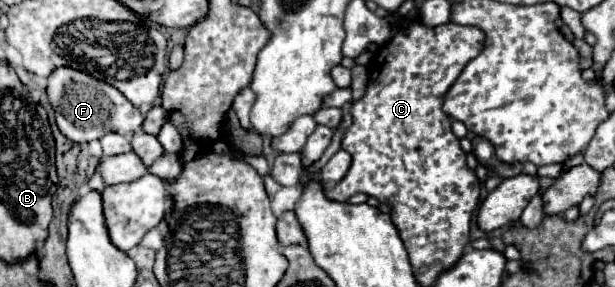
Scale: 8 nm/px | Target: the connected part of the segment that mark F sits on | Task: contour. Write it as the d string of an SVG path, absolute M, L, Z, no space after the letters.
M55 68L47 78L47 98L55 110L55 122L63 136L81 144L99 140L107 132L133 134L143 124L143 114L117 88L73 68Z

